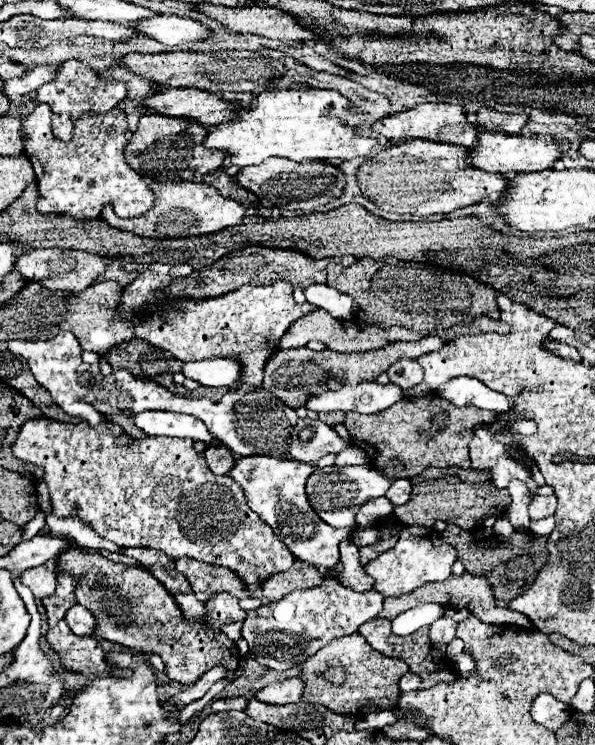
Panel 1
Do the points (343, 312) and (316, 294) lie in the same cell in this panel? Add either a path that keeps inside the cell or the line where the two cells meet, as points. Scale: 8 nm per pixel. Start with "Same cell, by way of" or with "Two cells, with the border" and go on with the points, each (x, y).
Same cell, by way of (329, 300)

